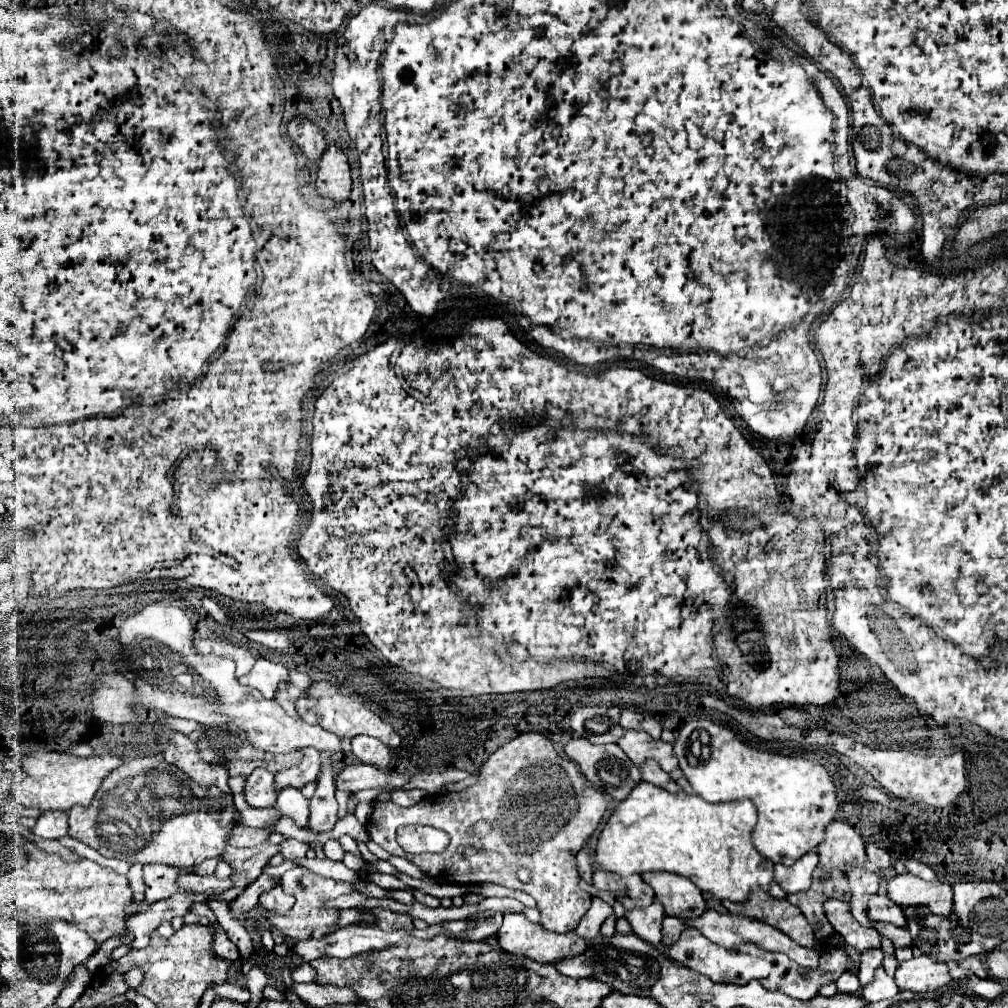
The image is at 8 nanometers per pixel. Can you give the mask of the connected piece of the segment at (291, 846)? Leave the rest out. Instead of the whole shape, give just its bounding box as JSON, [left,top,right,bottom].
[280,838,308,860]

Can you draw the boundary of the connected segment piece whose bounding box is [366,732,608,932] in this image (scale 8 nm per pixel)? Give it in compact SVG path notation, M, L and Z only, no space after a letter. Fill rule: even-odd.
M532 732L498 748L480 768L478 784L468 790L426 796L408 808L398 806L392 800L374 800L374 810L366 828L368 836L380 848L392 856L408 858L436 882L494 882L512 890L522 890L538 902L544 928L570 932L578 926L592 900L592 896L578 886L576 854L600 824L606 806L604 792L590 786L574 762L558 756L544 734ZM478 820L488 820L492 824L490 836L482 840L468 838L466 830ZM400 824L428 824L432 828L442 828L448 832L448 840L430 840L430 846L428 840L424 840L424 846L414 846L416 842L408 840L410 846L398 846L396 828ZM518 866L530 870L530 884L522 884L516 878Z

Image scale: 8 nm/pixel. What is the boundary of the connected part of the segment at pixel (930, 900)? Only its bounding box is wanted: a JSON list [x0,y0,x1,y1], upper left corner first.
[888,874,952,916]

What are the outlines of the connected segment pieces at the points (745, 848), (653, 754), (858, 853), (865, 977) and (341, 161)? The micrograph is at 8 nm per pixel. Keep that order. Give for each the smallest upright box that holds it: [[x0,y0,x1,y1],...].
[[594,782,772,902],[618,730,678,772],[818,822,866,872],[858,950,884,986],[318,144,350,202]]

